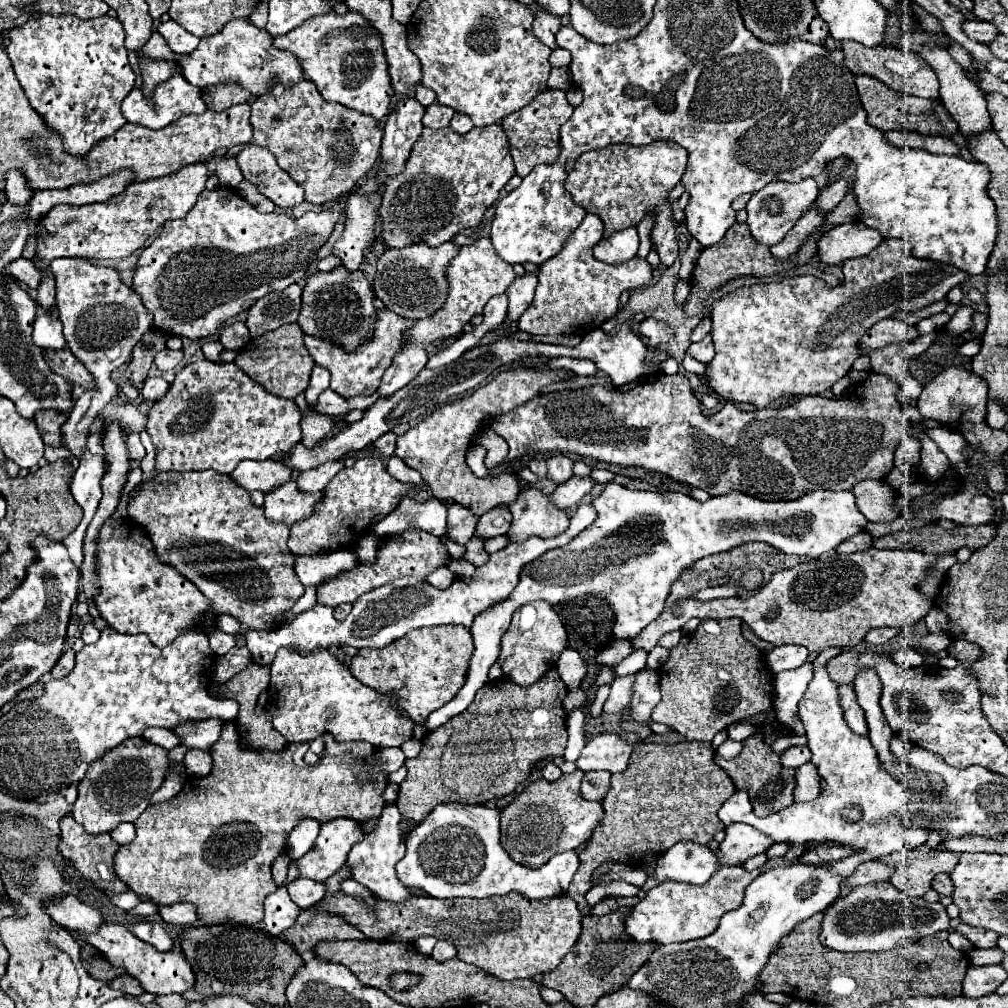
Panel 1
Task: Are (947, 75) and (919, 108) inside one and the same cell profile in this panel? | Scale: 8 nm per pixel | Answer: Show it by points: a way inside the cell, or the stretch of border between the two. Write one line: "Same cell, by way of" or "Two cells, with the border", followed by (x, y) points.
Two cells, with the border (939, 98), (943, 106), (948, 110), (951, 118), (955, 119), (959, 131)

